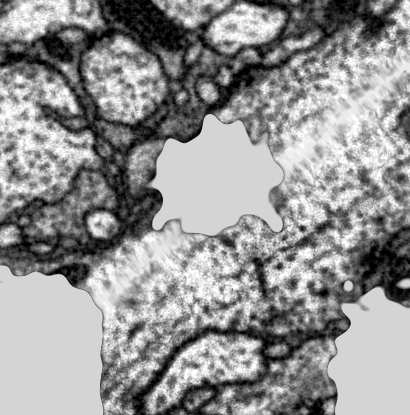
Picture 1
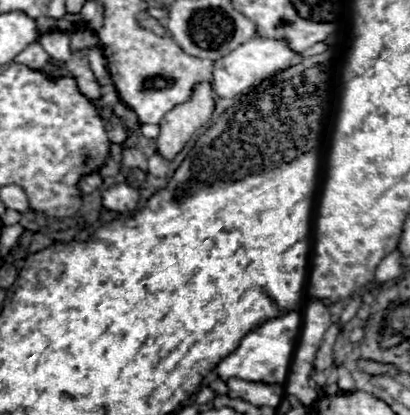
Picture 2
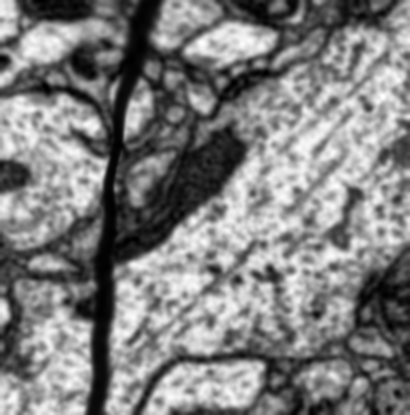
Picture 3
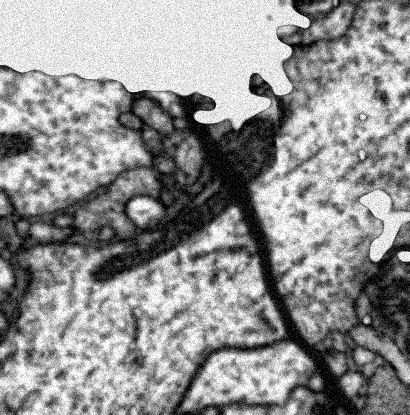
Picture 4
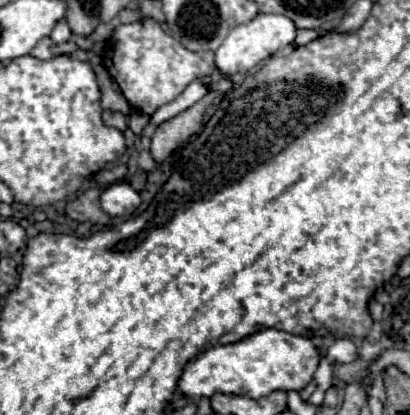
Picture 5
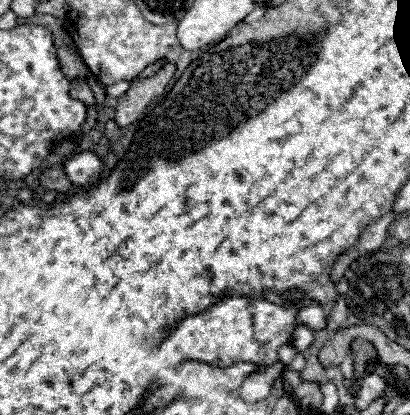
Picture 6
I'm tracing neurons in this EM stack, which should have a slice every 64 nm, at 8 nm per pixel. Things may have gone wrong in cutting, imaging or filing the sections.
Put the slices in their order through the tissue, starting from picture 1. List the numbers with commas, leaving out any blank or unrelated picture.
1, 3, 4, 5, 6, 2

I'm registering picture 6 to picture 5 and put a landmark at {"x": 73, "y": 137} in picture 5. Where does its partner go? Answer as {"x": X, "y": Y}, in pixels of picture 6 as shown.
{"x": 39, "y": 109}

